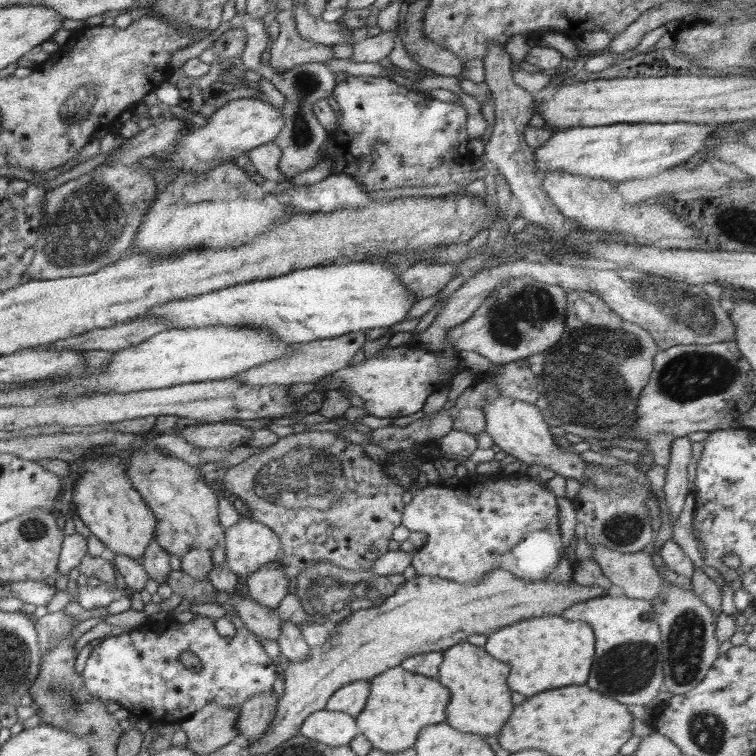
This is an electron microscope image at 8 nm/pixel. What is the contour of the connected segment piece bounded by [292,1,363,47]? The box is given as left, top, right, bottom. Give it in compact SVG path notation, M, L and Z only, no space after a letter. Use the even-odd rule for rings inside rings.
M294 1L293 15L296 21L297 31L299 35L306 40L315 44L325 44L326 46L334 46L335 44L351 44L357 43L363 32L351 29L343 29L338 22L327 23L323 19L316 19L304 9L303 3Z

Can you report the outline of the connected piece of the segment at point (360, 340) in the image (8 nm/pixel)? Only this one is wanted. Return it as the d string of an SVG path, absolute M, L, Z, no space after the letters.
M354 331L336 338L318 339L312 342L293 344L291 345L291 350L285 356L275 358L263 364L263 366L250 368L246 373L242 372L234 375L230 380L238 380L254 386L271 384L289 386L299 382L306 384L308 382L316 383L320 379L324 379L326 375L334 373L334 371L338 371L343 367L348 367L351 364L350 362L352 362L352 357L364 346L366 340L364 331Z

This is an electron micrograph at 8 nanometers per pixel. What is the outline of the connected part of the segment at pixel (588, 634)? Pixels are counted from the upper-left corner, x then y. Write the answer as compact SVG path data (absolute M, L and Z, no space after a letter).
M562 616L528 618L512 626L504 626L487 635L484 650L490 656L510 666L508 686L524 696L534 696L538 692L586 684L592 658L596 654L596 636L587 622L568 622Z

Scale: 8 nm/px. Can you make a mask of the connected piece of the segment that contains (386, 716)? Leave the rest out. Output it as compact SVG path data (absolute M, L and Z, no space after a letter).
M400 665L386 669L370 680L370 696L366 708L355 716L358 732L363 734L374 749L397 753L413 748L421 728L446 720L450 704L450 691L439 679L404 670Z

